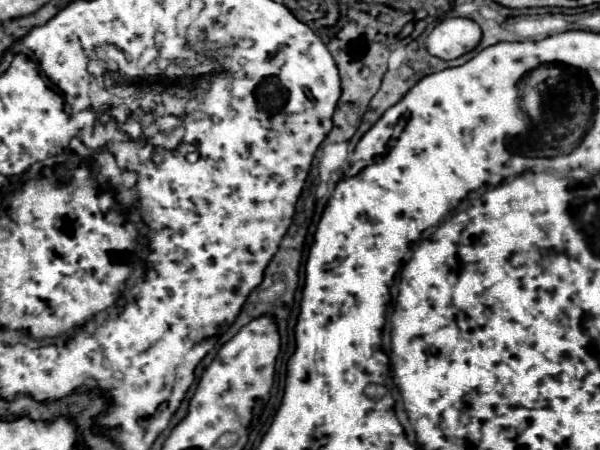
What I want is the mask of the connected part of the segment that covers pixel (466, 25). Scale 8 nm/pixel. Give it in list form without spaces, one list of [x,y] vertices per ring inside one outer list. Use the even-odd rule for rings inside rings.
[[[445,18],[427,36],[427,50],[443,60],[471,52],[481,40],[481,28],[469,18]]]

